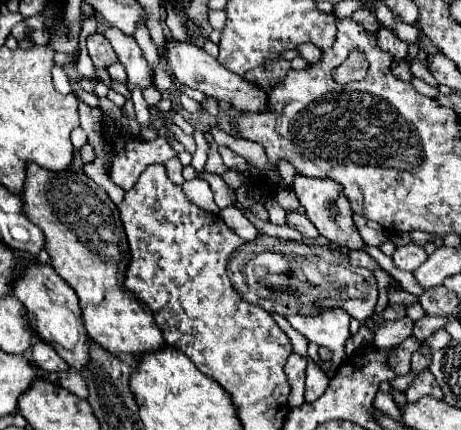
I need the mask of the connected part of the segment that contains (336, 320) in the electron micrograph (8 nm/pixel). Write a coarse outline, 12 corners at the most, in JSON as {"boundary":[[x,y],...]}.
{"boundary":[[347,310],[317,316],[287,316],[309,342],[333,352],[333,366],[345,362]]}

